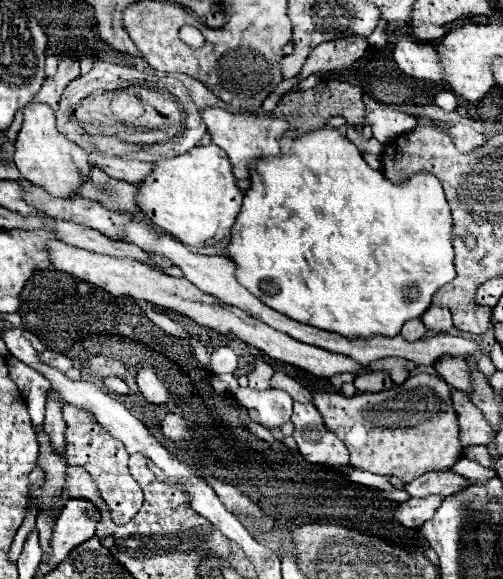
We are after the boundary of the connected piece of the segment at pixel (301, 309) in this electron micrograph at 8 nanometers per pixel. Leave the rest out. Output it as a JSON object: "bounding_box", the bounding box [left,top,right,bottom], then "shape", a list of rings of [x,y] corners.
{"bounding_box":[222,125,456,337],"shape":[[[322,125],[320,129],[294,137],[294,139],[280,137],[278,143],[280,143],[280,153],[292,153],[292,155],[264,157],[264,159],[250,161],[250,165],[248,165],[250,167],[250,189],[244,191],[240,213],[236,215],[236,221],[230,231],[230,243],[222,251],[222,255],[228,257],[236,265],[236,279],[248,291],[252,291],[262,303],[266,303],[268,307],[276,309],[278,313],[284,313],[300,323],[316,325],[318,329],[328,329],[328,331],[340,333],[344,337],[372,337],[376,333],[386,335],[386,337],[398,335],[402,325],[408,319],[420,317],[430,307],[432,295],[442,285],[450,283],[456,277],[454,247],[452,247],[454,221],[452,221],[452,213],[446,203],[440,181],[432,173],[416,173],[416,175],[410,175],[406,181],[392,183],[390,179],[384,177],[382,171],[372,169],[364,161],[358,147],[352,141],[348,141],[346,135],[342,135],[336,127],[330,127],[330,125]]]}

